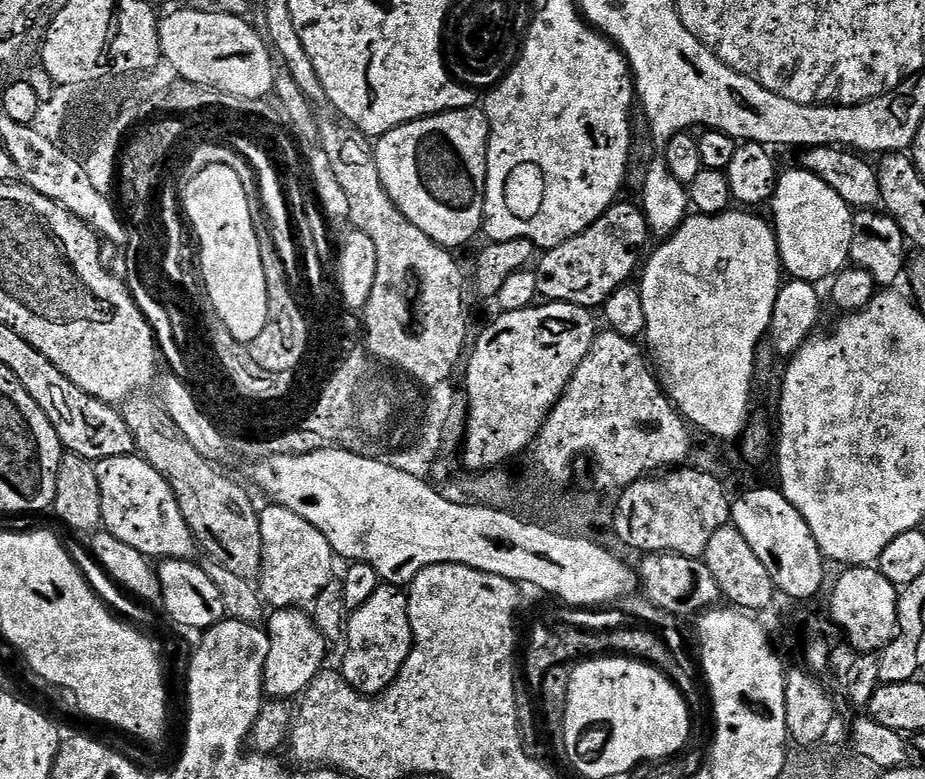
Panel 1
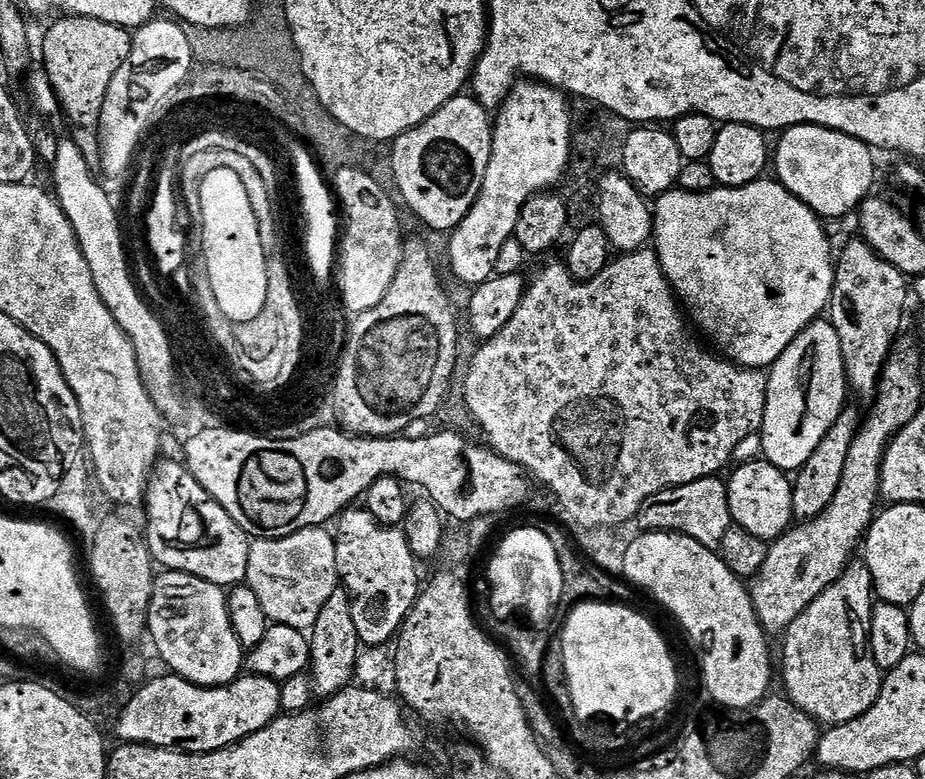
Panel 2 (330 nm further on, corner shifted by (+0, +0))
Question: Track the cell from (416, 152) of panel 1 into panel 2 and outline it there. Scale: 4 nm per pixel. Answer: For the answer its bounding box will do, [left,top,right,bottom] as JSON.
[391,94,494,233]

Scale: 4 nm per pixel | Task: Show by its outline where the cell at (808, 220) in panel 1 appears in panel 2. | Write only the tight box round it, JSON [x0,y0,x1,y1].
[774,124,876,221]

